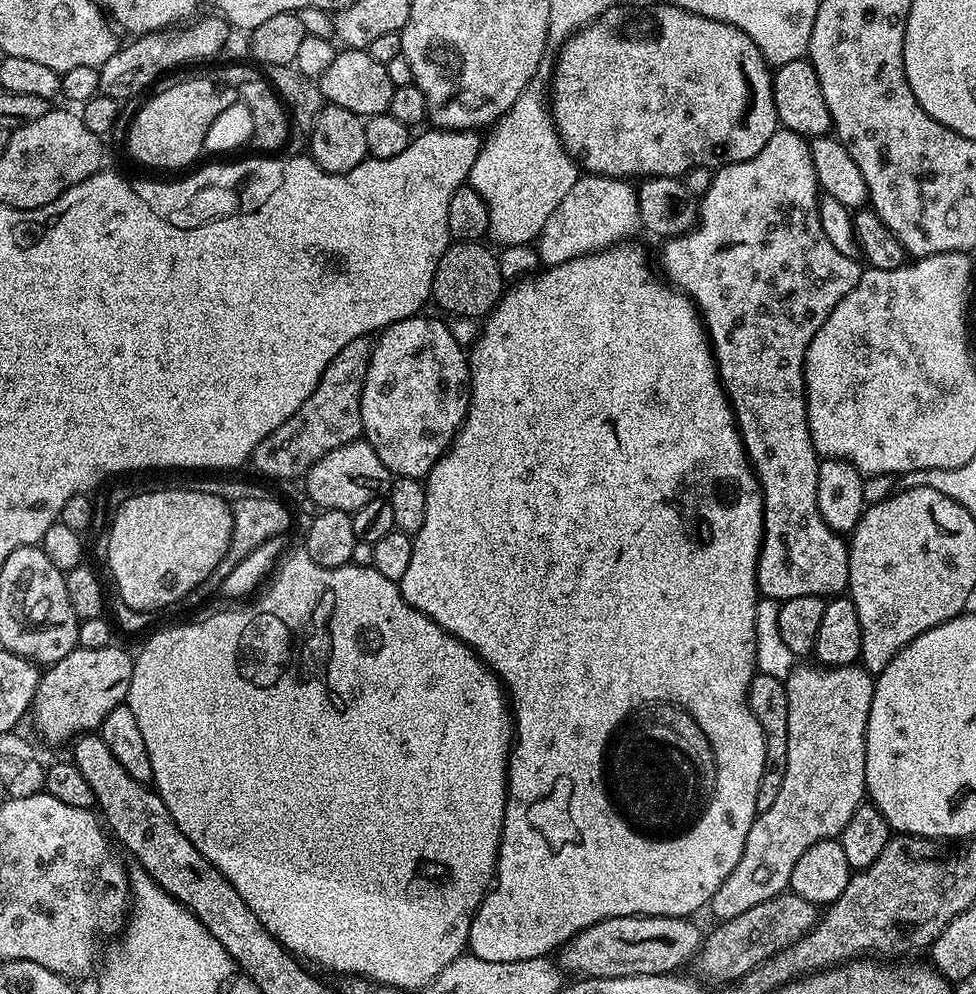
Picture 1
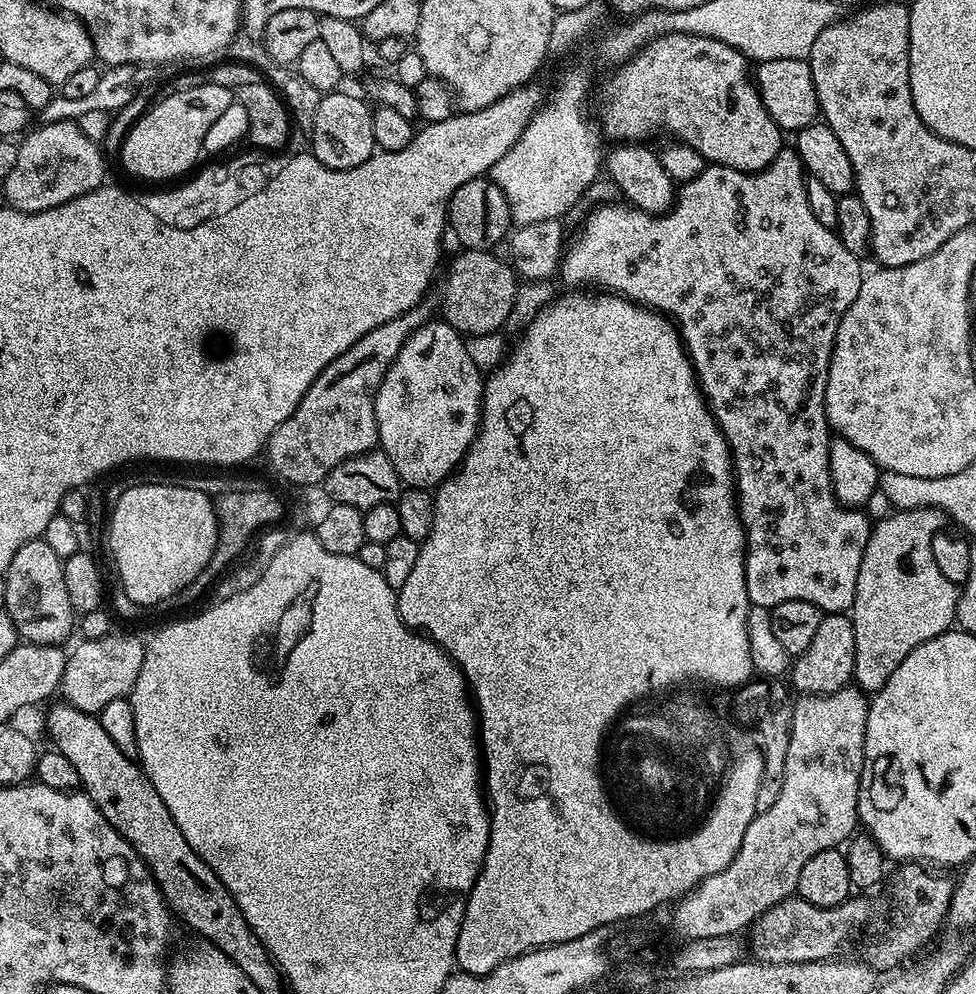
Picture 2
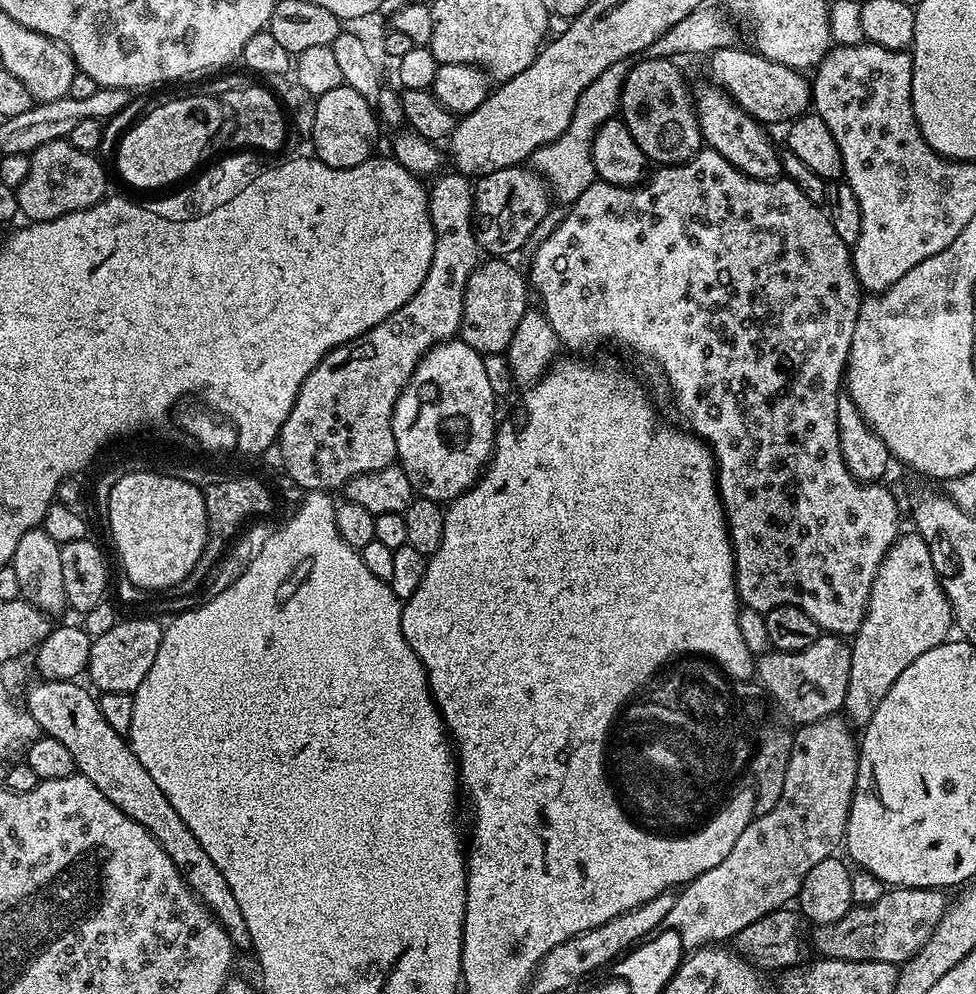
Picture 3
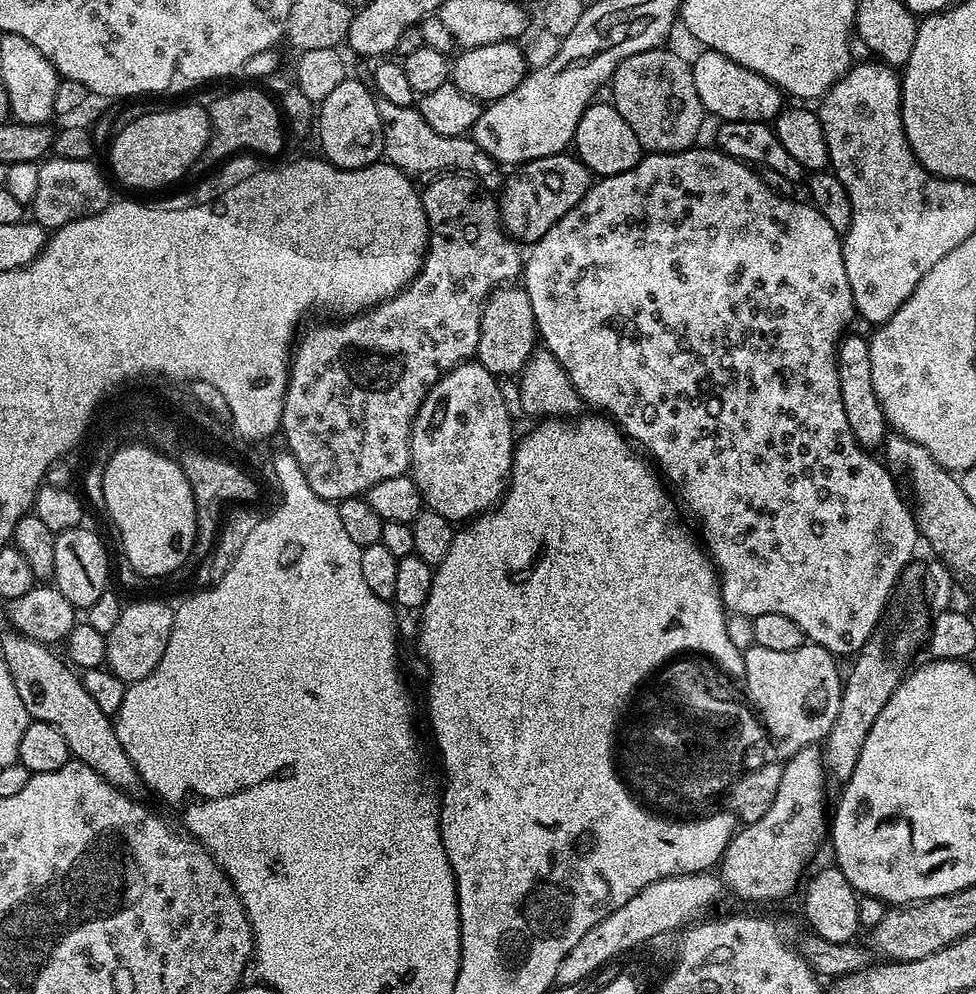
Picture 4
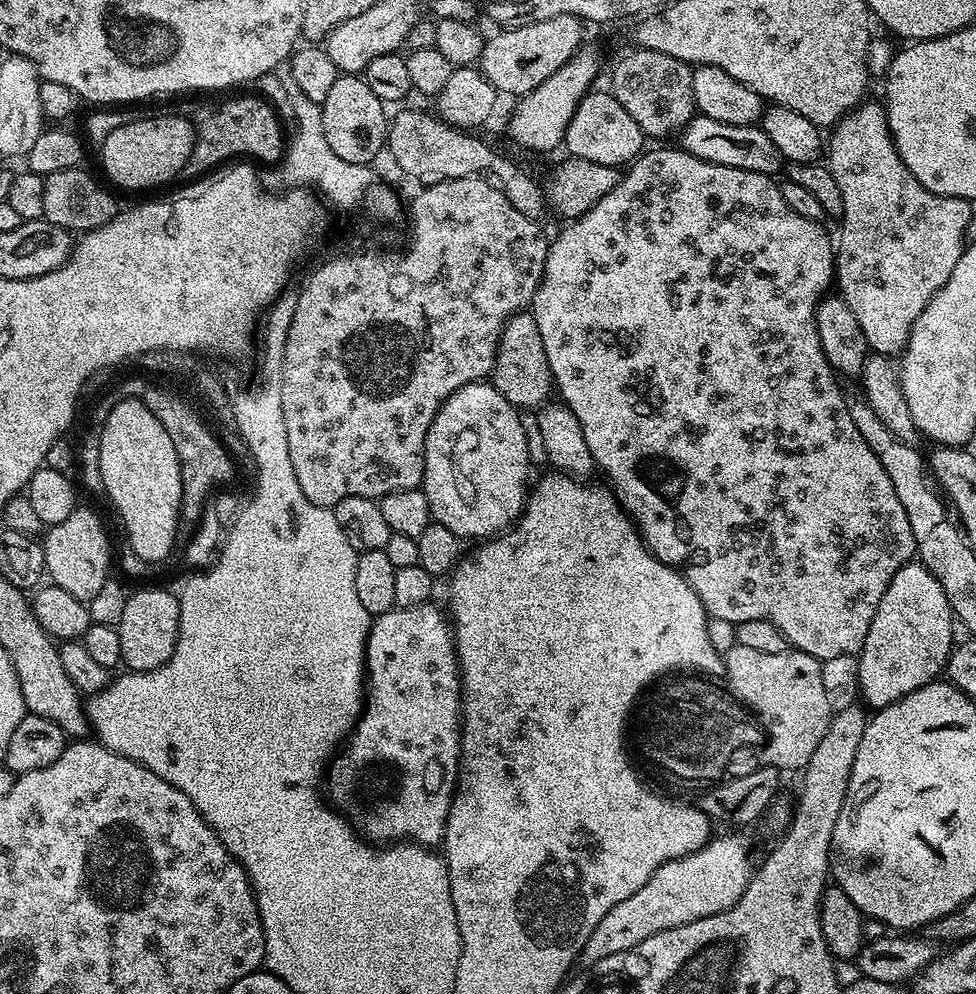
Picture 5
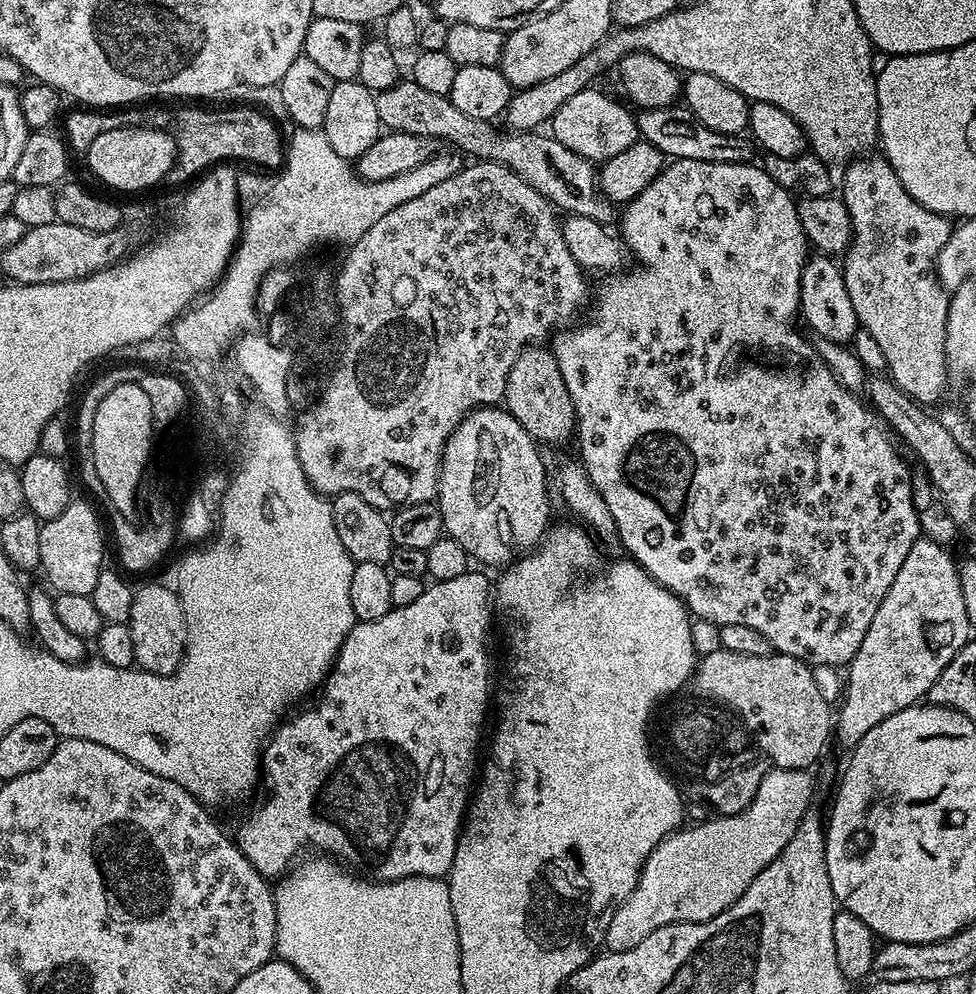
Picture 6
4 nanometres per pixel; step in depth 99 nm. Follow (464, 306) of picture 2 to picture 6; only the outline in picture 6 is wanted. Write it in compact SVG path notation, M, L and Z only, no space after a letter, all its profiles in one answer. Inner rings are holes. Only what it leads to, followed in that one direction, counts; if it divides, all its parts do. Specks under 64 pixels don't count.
M529 346L520 351L514 366L510 366L502 404L541 445L560 444L571 436L573 439L576 432L574 402L570 402L570 390L566 390L566 382L562 382L556 356L547 347Z

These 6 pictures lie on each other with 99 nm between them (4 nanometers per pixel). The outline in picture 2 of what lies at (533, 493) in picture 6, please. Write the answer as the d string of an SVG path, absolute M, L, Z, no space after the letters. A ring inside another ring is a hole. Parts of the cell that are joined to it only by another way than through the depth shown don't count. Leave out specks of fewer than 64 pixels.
M433 318L410 334L410 338L398 350L398 358L384 376L382 386L376 392L374 414L378 426L378 444L390 458L394 470L400 475L401 485L410 488L435 489L446 477L451 476L469 446L480 431L480 409L484 406L484 382L480 368L474 366L470 354L466 354L465 337L444 323Z

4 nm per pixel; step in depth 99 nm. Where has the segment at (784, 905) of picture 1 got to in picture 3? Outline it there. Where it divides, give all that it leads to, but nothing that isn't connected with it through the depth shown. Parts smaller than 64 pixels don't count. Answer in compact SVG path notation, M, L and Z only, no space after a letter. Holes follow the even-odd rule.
M889 887L872 905L853 906L838 922L822 924L815 929L812 944L821 957L850 962L890 962L905 964L934 934L934 926L948 909L950 900L935 888Z

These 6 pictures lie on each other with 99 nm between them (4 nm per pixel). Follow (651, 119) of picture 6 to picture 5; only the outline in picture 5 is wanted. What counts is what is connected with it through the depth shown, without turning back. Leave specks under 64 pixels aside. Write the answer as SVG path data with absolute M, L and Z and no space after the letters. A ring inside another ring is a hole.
M694 115L678 132L678 144L684 151L694 154L694 158L702 158L706 162L714 162L718 166L734 166L738 170L750 170L754 174L775 177L776 171L785 167L784 156L770 142L770 137L763 128L756 124L734 126L726 122L714 122L714 118Z

